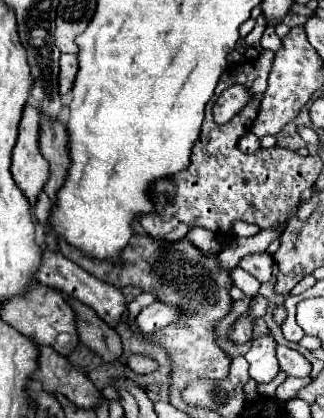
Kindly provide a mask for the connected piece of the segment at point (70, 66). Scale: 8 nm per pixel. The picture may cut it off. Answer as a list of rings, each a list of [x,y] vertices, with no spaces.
[[[61,54],[61,72],[59,72],[59,92],[61,92],[61,96],[71,92],[77,70],[79,70],[77,56],[75,54]]]

